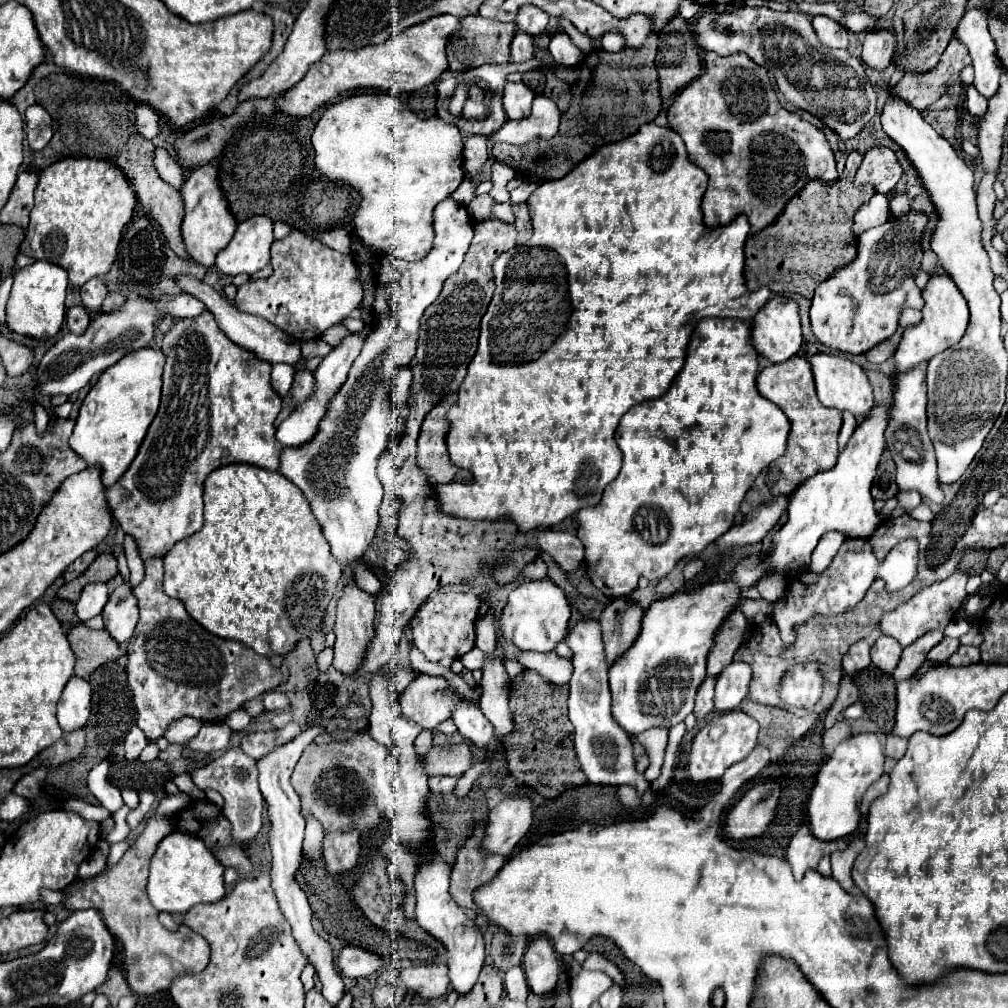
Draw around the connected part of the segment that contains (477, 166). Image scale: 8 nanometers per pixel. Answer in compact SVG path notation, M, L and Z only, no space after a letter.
M470 136L464 142L464 170L468 180L476 180L482 174L482 166L488 158L486 136Z

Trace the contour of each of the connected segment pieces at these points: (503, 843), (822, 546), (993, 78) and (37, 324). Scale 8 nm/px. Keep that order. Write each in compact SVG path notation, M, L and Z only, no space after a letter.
M506 796L488 814L484 850L508 856L532 826L534 802L528 796Z
M828 532L826 536L822 536L822 540L818 542L816 550L812 552L810 568L814 572L822 572L824 568L828 568L828 564L834 558L834 554L838 552L842 540L846 540L846 536L842 536L842 532Z
M982 6L966 10L954 30L954 38L958 38L970 50L972 66L976 70L976 78L974 78L976 90L982 96L990 98L998 90L1000 62L996 58L994 40L988 32L986 16L988 10Z
M34 262L22 270L16 270L8 306L6 306L8 328L18 334L40 338L40 340L48 340L56 336L66 316L66 306L64 306L66 288L68 288L68 272L56 264Z

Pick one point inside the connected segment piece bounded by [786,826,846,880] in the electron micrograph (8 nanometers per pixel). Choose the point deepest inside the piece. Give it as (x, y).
(805, 850)

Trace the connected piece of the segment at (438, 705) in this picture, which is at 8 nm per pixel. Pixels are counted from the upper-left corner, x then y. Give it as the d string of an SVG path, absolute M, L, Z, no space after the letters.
M418 676L400 696L402 714L422 728L434 730L440 722L450 718L454 704L478 704L478 700L468 700L460 696L446 678Z

